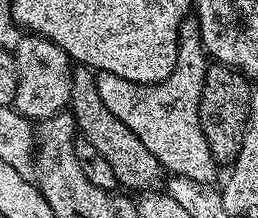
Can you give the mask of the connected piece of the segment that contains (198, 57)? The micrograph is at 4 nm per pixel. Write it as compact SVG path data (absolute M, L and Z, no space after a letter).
M196 16L183 19L177 39L177 66L167 79L154 85L136 85L127 79L119 79L119 75L114 73L98 72L99 99L103 99L107 111L111 111L115 119L127 123L127 127L139 135L143 147L159 159L166 174L185 176L196 183L208 185L216 182L219 162L213 157L200 125L200 99L211 58L201 42L201 28Z

